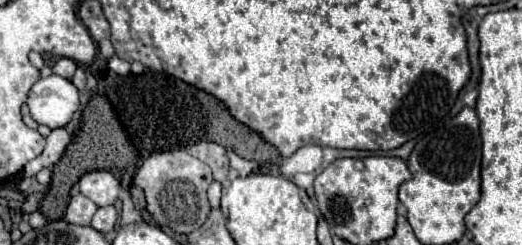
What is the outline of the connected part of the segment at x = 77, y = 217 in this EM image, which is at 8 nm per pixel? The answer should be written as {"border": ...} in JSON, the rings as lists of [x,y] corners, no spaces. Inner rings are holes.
{"border":[[[77,195],[77,197],[71,197],[65,219],[73,225],[85,227],[91,223],[91,217],[95,215],[95,211],[97,211],[97,205],[91,199],[87,199],[85,195]]]}

